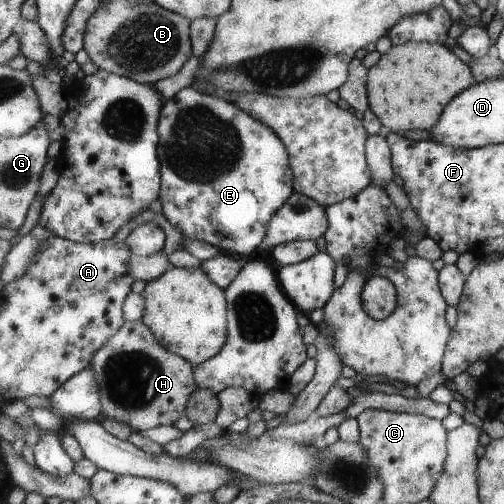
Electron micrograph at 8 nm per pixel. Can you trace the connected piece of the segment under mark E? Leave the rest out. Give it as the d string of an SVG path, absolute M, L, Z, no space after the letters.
M192 84L181 89L168 101L164 102L163 111L161 111L160 127L158 129L161 137L160 154L163 156L163 160L165 160L162 164L160 201L162 212L165 213L169 222L181 230L187 239L214 244L217 248L220 248L221 252L238 256L243 260L245 260L245 256L251 256L268 235L268 226L275 213L296 192L290 156L282 138L269 125L255 118L252 114L245 112L235 102L232 102L228 98L221 99L215 97L207 94L207 92L199 92Z

